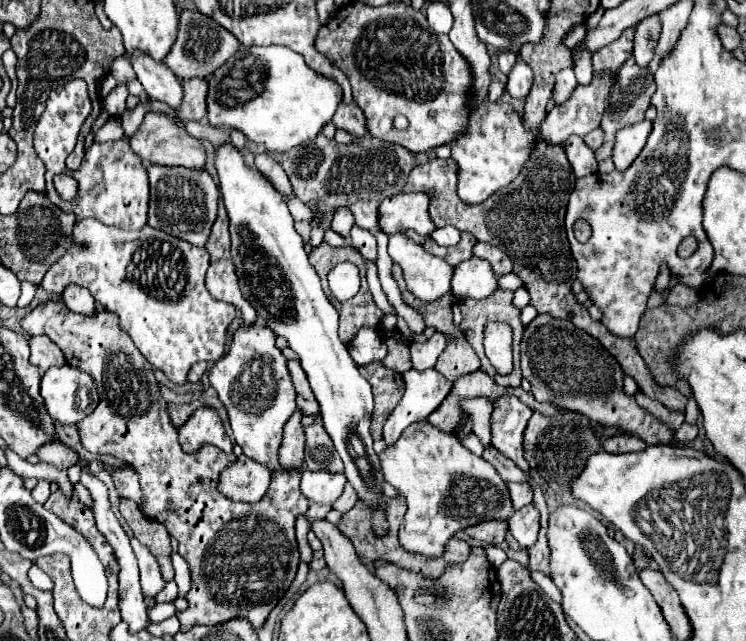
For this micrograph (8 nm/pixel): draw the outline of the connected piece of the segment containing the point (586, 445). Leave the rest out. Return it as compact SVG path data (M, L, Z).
M533 414L529 418L529 424L525 428L525 460L533 470L541 474L549 484L567 486L571 484L581 470L585 468L585 462L591 454L601 450L601 442L591 426L591 422L583 414L559 414L555 418L545 418L541 414Z

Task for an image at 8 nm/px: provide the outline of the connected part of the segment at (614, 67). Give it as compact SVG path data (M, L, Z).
M627 28L613 44L609 44L593 54L593 70L597 76L601 76L603 72L609 72L611 76L615 76L617 70L623 66L623 62L627 58L631 58L633 34L635 34L635 28Z

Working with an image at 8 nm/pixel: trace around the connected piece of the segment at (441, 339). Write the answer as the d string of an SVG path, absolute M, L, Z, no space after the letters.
M436 332L427 342L413 342L411 344L411 360L417 370L425 370L435 366L439 354L445 350L448 338L440 332Z

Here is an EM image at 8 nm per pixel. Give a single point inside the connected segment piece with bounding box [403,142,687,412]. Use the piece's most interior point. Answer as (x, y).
(525, 219)

